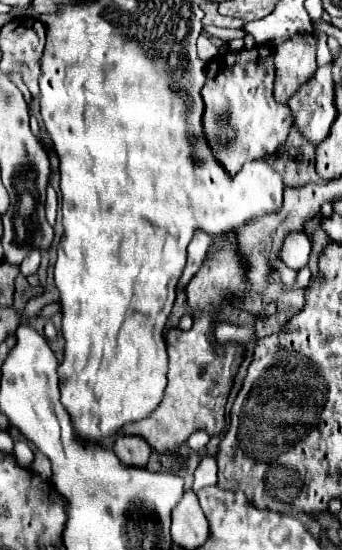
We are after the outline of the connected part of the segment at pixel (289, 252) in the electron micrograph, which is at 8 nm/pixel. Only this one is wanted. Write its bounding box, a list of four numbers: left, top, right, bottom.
[279,231,311,269]

